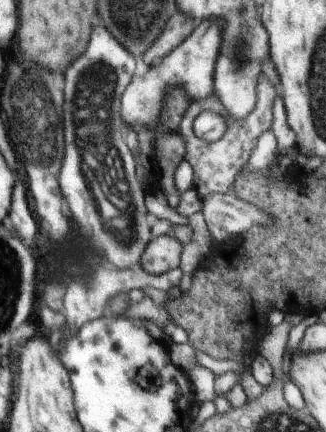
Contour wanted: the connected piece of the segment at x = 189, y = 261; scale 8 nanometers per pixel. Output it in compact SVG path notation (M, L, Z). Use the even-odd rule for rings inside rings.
M197 212L188 217L188 225L194 229L194 237L190 243L183 245L183 252L181 253L180 268L183 273L194 274L201 263L207 258L210 253L213 235L210 233L205 222L203 212Z

